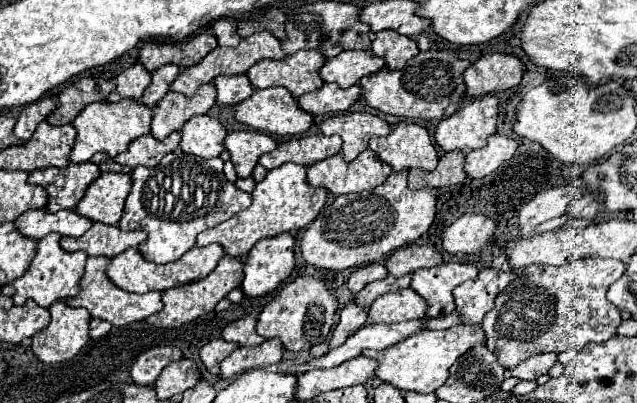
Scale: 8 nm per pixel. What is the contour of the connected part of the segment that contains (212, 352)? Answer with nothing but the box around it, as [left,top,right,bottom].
[200,338,238,370]

